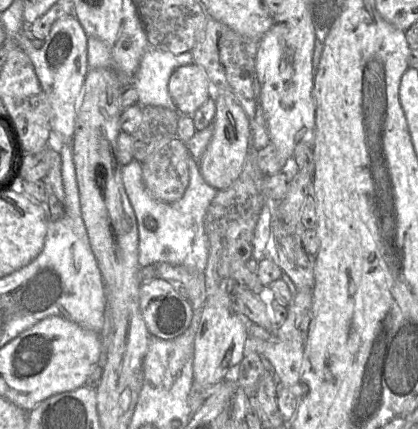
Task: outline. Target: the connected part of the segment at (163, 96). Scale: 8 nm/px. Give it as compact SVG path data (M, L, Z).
M150 46L143 55L137 72L132 78L126 79L132 81L138 93L138 104L142 107L176 109L168 89L170 77L175 69L193 64L193 61L190 51L173 54Z

